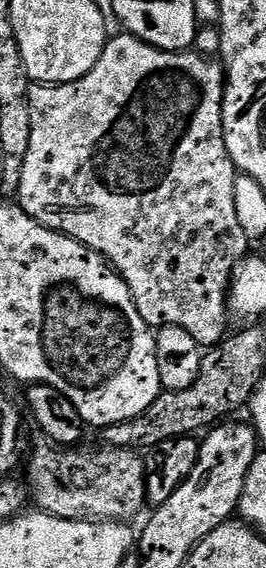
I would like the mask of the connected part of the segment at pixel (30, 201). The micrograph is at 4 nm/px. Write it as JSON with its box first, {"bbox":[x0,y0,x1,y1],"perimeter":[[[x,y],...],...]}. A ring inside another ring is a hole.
{"bbox":[16,31,248,347],"perimeter":[[[123,31],[119,37],[109,38],[92,71],[86,77],[67,85],[38,83],[28,94],[32,115],[32,143],[28,155],[22,158],[22,174],[16,194],[17,204],[32,219],[44,227],[76,239],[84,247],[106,260],[106,264],[122,278],[140,311],[140,319],[151,327],[175,325],[184,327],[192,339],[203,347],[221,345],[227,336],[228,294],[238,262],[247,256],[248,239],[240,218],[236,215],[236,170],[234,160],[228,155],[228,147],[222,130],[222,91],[226,87],[226,74],[217,60],[204,57],[197,51],[157,49],[139,37]]]}

